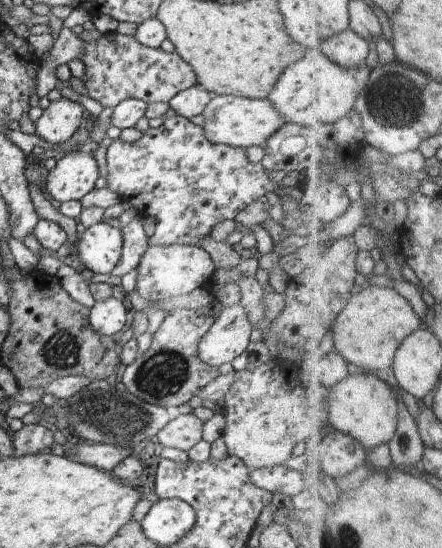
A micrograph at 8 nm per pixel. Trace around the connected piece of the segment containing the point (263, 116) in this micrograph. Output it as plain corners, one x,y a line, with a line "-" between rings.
217,96
202,111
205,117
206,136
216,144
225,144
246,149
252,145
265,145
266,141
287,124
286,119
268,98
242,98
239,96

